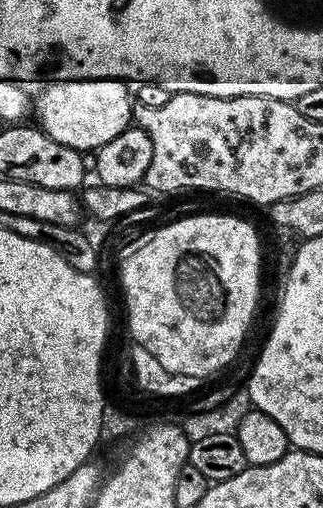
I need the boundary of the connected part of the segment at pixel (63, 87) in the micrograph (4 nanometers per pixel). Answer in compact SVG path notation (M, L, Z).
M56 80L40 88L33 100L34 119L61 146L87 154L132 127L133 92L122 80Z

